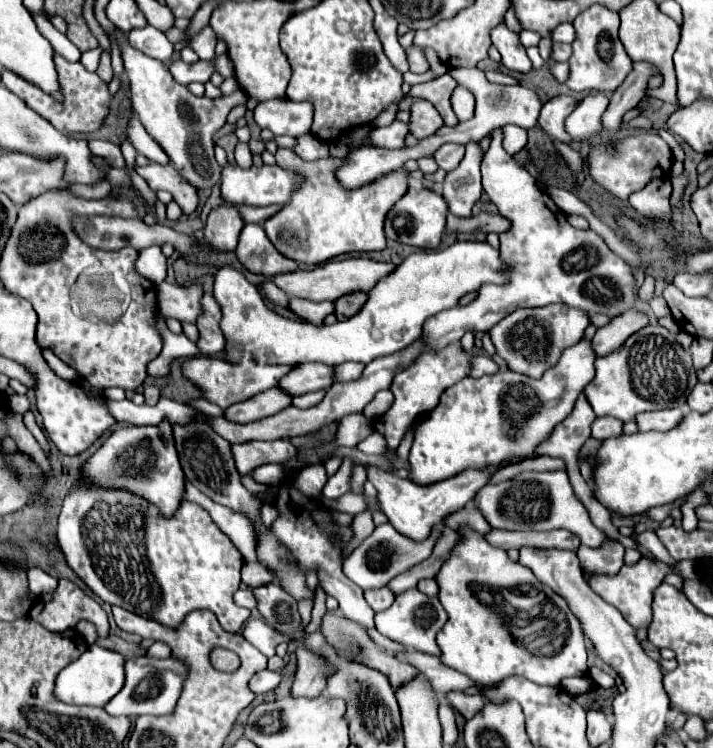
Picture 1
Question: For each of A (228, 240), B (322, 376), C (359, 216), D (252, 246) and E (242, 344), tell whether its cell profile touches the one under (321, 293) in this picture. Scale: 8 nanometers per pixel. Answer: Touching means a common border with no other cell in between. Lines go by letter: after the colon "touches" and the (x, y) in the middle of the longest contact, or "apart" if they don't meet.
A: apart
B: apart
C: touches (317, 264)
D: touches (285, 272)
E: touches (381, 278)

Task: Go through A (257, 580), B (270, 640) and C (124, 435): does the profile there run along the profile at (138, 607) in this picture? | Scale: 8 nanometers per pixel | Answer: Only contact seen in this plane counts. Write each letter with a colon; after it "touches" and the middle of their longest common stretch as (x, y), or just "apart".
A: touches (240, 571)
B: touches (244, 624)
C: touches (135, 495)

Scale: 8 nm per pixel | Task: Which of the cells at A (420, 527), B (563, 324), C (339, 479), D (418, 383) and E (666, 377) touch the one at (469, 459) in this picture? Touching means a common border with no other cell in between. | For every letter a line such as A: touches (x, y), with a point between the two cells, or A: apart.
A: touches (454, 475)
B: touches (547, 368)
C: apart
D: touches (433, 408)
E: touches (593, 376)

